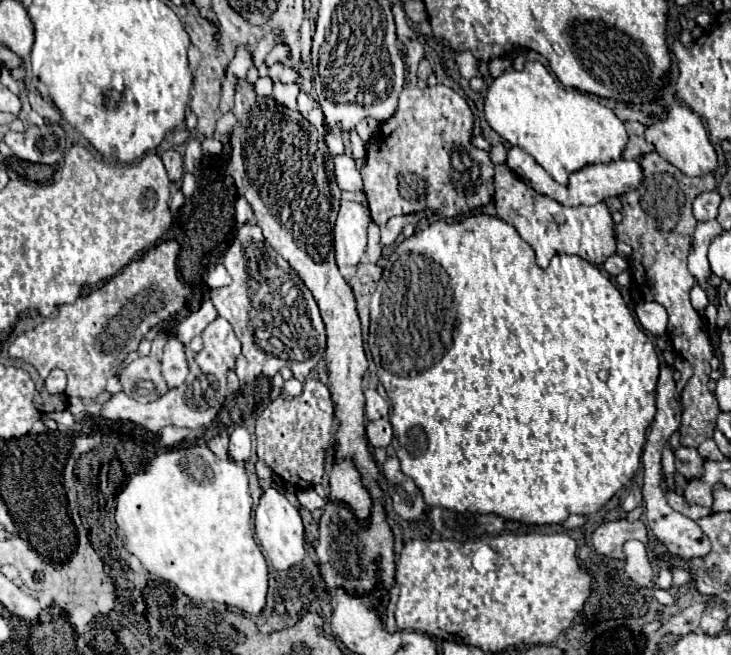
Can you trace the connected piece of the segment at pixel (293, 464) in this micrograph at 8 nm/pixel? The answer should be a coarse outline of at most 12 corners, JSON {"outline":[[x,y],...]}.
{"outline":[[308,378],[256,420],[256,452],[296,490],[328,486],[334,406]]}

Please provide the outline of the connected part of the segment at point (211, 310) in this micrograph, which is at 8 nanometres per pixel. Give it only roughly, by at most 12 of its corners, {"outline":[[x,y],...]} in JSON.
{"outline":[[210,300],[178,324],[176,338],[188,344],[214,318],[216,308]]}

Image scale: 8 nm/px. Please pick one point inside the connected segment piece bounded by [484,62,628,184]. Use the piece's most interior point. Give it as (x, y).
(563, 129)

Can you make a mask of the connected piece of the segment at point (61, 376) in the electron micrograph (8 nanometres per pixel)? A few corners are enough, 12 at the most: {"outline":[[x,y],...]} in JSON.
{"outline":[[52,370],[46,378],[50,394],[62,394],[66,390],[66,374]]}

